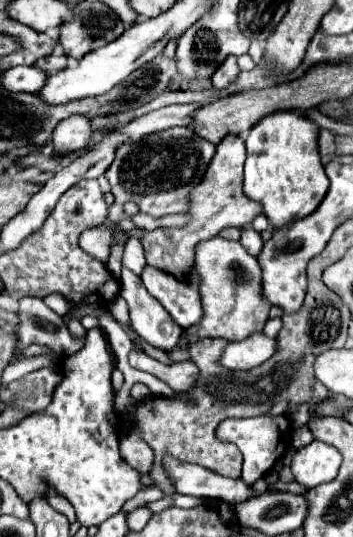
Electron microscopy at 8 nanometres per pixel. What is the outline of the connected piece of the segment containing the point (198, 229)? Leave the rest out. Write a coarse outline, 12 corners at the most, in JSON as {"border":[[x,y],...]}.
{"border":[[216,147],[184,227],[140,229],[150,267],[180,281],[194,247],[260,215],[242,191],[246,147]]}

